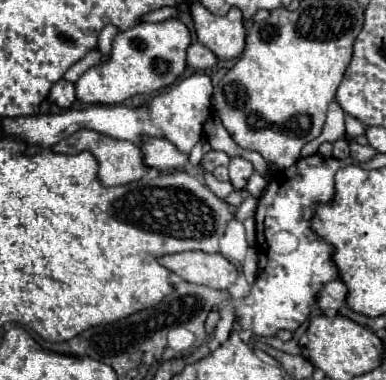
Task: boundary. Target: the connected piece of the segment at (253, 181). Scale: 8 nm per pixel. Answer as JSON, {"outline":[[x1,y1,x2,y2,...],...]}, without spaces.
{"outline":[[253,173,245,189,247,189,253,197,257,197,257,199,259,199,259,197,261,197,261,193,265,191,265,187,267,187,267,179,265,179,265,177,261,177,261,175,257,175,257,173]]}

